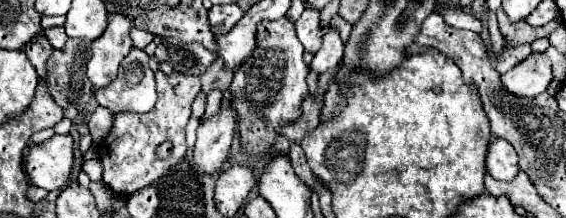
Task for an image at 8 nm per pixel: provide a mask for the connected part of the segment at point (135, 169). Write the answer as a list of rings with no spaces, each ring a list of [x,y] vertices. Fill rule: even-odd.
[[[156,71],[156,91],[158,91],[158,101],[150,113],[116,115],[108,137],[98,145],[98,155],[104,167],[102,181],[118,195],[132,195],[152,183],[158,183],[158,179],[172,165],[176,165],[186,153],[184,127],[190,119],[190,105],[196,93],[200,91],[200,79],[194,75],[184,75],[180,71],[174,71],[172,75],[164,75],[162,71]],[[166,141],[172,143],[170,157],[160,159],[156,155],[156,149]]]

